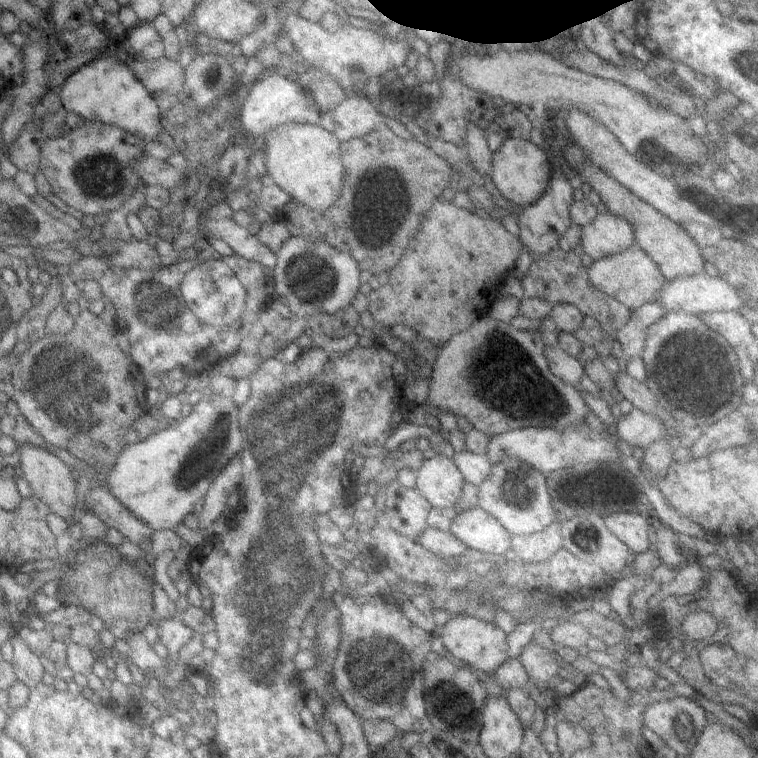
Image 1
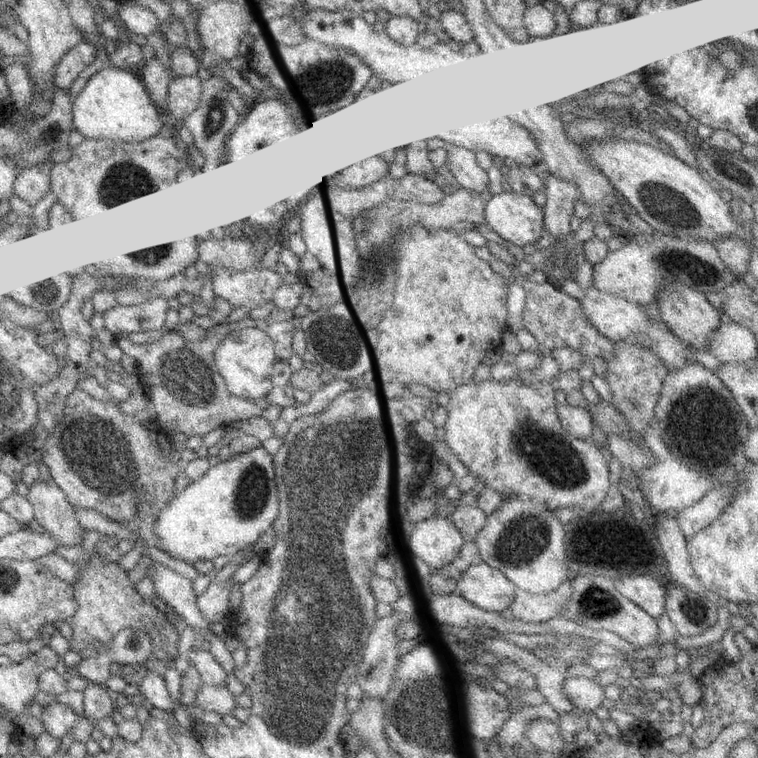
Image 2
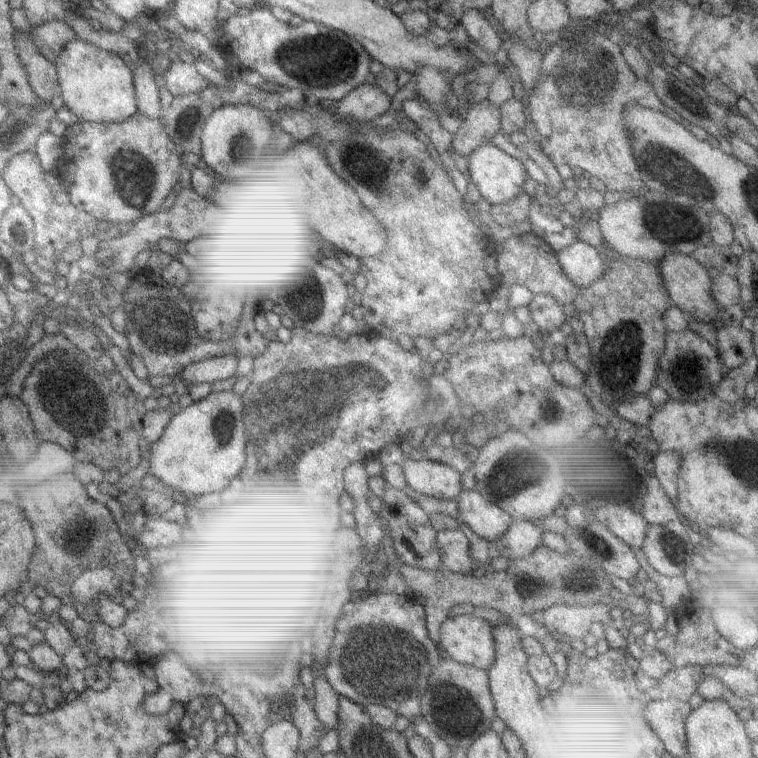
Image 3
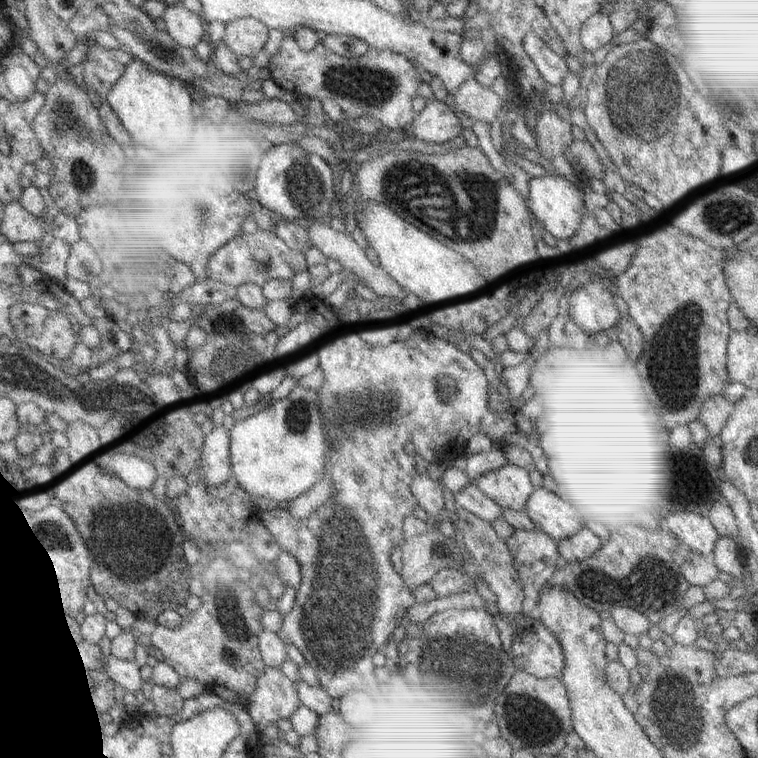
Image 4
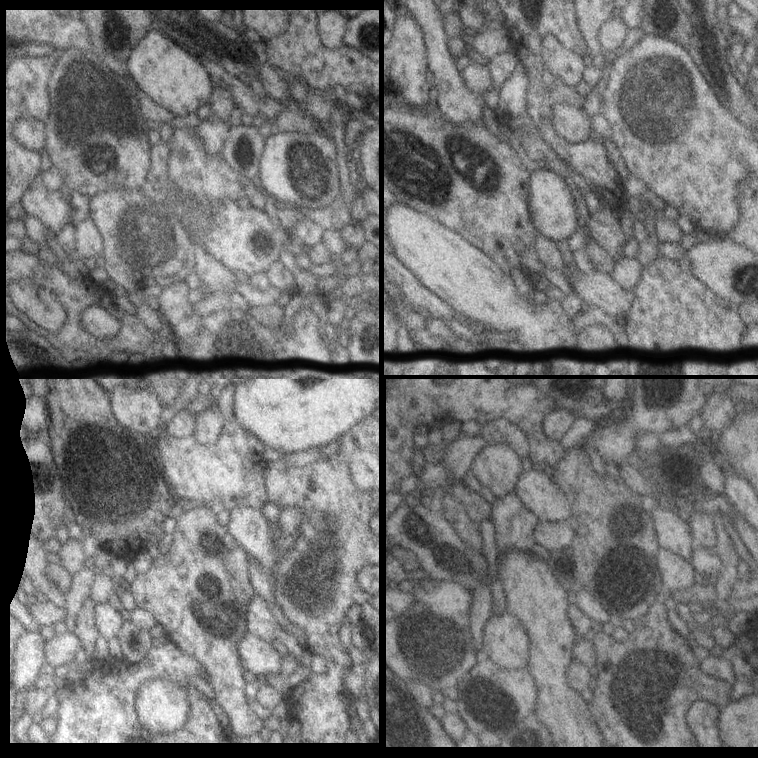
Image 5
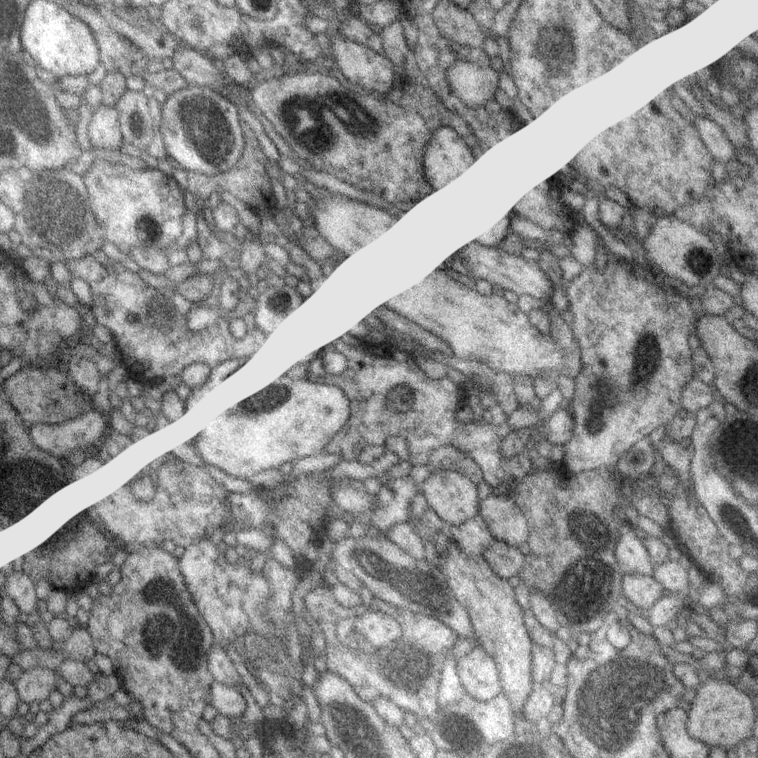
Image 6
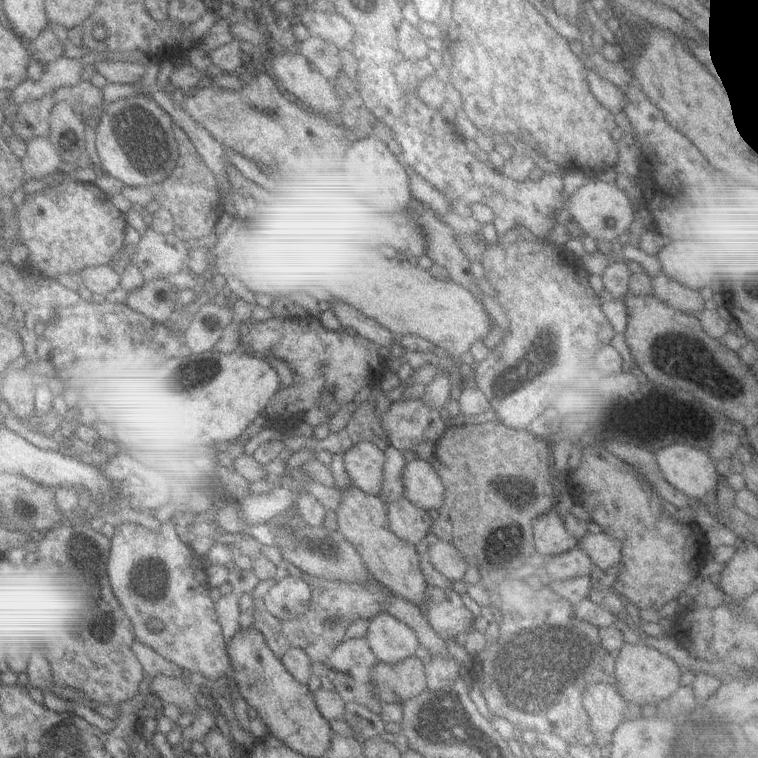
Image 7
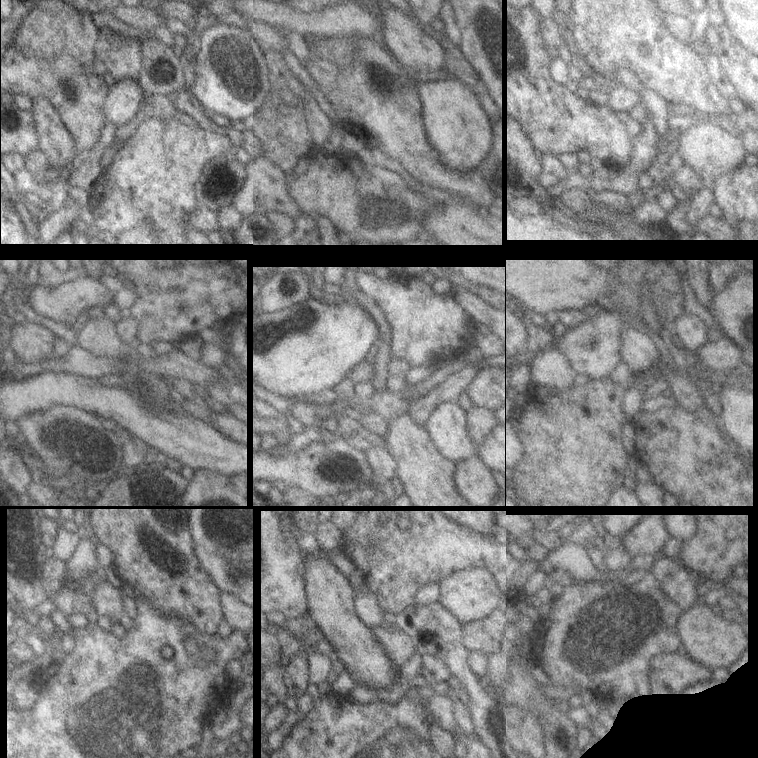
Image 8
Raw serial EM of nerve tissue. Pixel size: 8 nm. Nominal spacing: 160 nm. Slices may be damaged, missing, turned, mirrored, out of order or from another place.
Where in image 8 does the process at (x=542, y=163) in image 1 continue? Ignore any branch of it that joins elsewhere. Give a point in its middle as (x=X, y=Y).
(x=456, y=125)

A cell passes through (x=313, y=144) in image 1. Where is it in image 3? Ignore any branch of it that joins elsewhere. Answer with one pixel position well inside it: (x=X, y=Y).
(x=324, y=203)

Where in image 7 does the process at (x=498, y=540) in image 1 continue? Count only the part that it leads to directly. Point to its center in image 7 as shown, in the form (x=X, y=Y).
(x=420, y=484)

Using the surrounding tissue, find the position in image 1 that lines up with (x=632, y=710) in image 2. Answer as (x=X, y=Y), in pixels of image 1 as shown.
(x=614, y=640)

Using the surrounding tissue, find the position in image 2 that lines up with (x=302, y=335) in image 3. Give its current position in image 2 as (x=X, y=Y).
(x=334, y=388)

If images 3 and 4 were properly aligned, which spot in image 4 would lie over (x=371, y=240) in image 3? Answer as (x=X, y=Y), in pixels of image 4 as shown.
(x=443, y=273)

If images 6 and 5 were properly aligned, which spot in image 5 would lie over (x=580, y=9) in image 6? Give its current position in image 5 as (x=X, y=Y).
(x=681, y=54)

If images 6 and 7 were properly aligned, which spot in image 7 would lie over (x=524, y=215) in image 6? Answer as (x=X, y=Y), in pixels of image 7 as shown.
(x=433, y=180)

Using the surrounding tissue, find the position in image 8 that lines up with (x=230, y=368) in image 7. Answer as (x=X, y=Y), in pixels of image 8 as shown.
(x=318, y=325)

